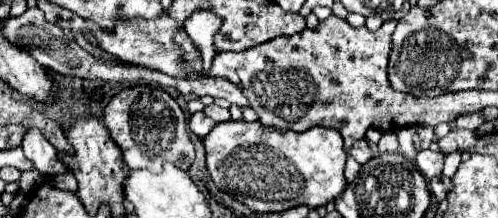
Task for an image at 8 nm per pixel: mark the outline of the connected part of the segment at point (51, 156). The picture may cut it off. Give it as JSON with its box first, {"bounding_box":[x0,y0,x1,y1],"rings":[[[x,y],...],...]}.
{"bounding_box":[21,126,67,174],"rings":[[[35,126],[27,130],[21,148],[41,174],[61,174],[67,170],[65,164],[57,158],[57,150],[45,140],[41,130],[37,130]]]}

